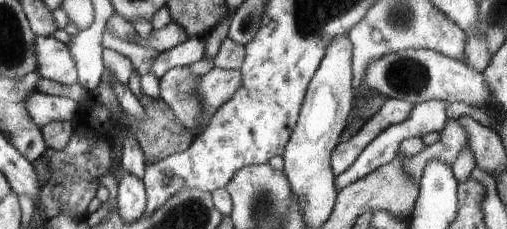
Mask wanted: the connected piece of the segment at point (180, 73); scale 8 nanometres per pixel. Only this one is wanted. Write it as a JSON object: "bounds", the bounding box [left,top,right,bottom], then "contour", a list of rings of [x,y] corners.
{"bounds":[158,66,207,137],"contour":[[[175,66],[158,80],[159,98],[171,108],[175,117],[195,137],[203,133],[207,126],[198,124],[198,116],[202,115],[202,105],[196,100],[194,91],[200,78],[190,74],[188,66]]]}

